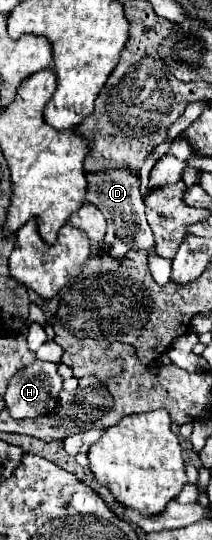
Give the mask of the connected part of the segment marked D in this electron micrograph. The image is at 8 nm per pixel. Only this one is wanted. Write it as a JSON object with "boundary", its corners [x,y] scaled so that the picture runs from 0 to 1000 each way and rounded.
{"boundary":[[[486,315],[486,319],[401,319],[410,359],[401,374],[458,381],[505,404],[505,433],[495,452],[514,456],[505,470],[524,478],[590,474],[608,459],[684,459],[722,463],[722,433],[703,430],[703,415],[684,404],[684,378],[656,356],[665,330],[599,315]]]}

